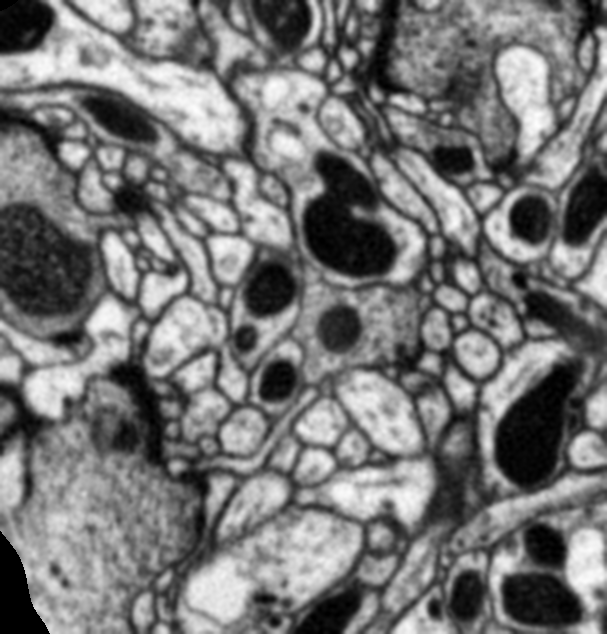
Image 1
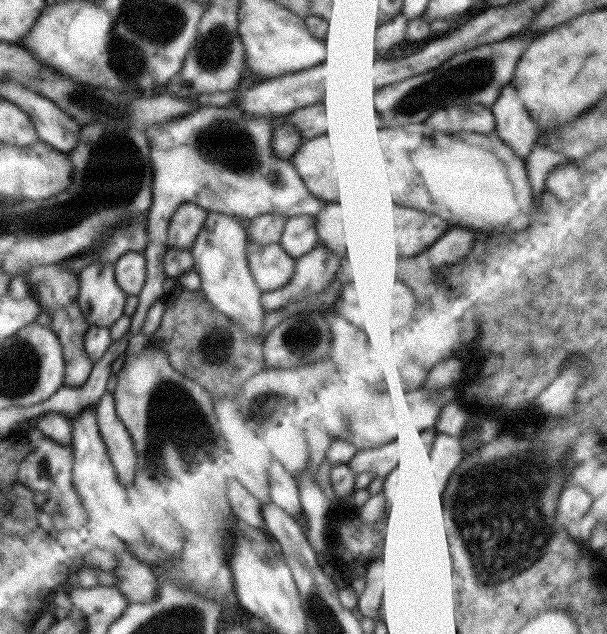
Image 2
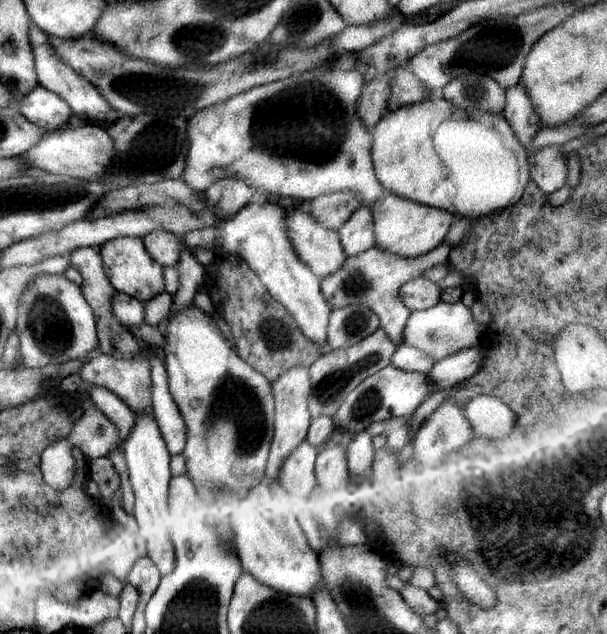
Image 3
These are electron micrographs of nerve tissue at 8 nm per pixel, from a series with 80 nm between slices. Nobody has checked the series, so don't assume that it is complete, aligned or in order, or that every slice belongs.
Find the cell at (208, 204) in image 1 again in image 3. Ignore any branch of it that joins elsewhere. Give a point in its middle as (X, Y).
(298, 471)

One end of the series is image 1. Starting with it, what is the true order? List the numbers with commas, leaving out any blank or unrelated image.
1, 2, 3

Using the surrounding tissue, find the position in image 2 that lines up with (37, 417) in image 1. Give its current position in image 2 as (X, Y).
(587, 391)

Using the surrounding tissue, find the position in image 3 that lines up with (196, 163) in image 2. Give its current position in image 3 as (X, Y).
(249, 139)

